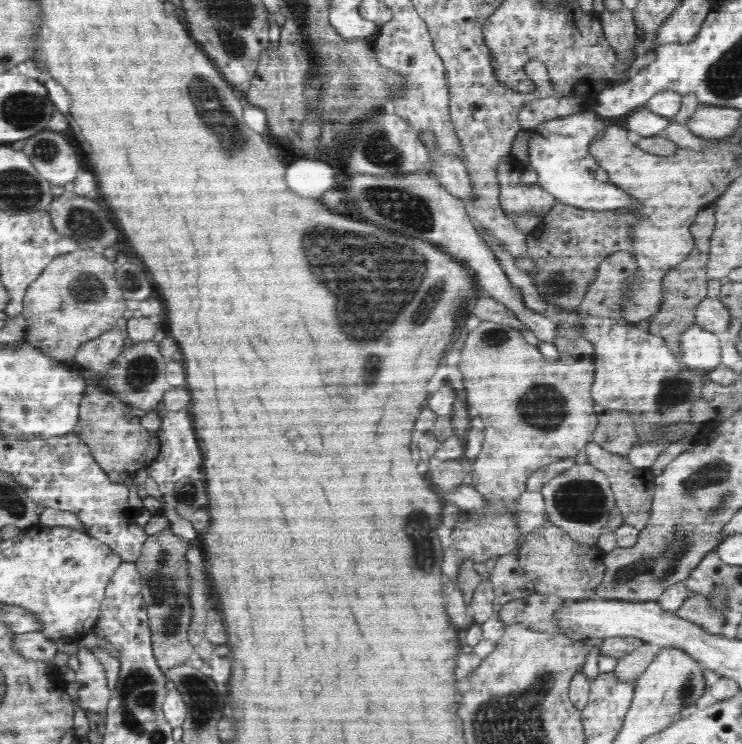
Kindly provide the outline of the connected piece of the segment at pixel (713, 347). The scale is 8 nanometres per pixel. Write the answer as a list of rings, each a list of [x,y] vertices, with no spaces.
[[[694,323],[681,335],[681,358],[692,371],[712,370],[721,362],[721,345],[716,334]]]

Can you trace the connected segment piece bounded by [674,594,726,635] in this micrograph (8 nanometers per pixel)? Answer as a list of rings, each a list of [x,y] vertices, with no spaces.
[[[697,594],[688,597],[674,614],[684,620],[697,624],[708,634],[720,635],[725,631],[726,619],[724,619],[722,611],[714,609],[714,605],[704,595]]]

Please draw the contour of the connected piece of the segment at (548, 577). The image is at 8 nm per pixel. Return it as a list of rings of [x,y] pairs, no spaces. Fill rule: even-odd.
[[[549,519],[539,529],[527,534],[516,555],[519,565],[530,577],[536,593],[558,595],[565,602],[598,598],[595,586],[601,583],[605,573],[605,552],[599,546],[579,545]]]

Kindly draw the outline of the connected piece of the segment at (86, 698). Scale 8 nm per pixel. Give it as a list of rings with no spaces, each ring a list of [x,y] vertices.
[[[79,646],[80,669],[76,672],[79,705],[85,711],[104,713],[110,700],[111,690],[107,687],[104,667],[90,649]]]

